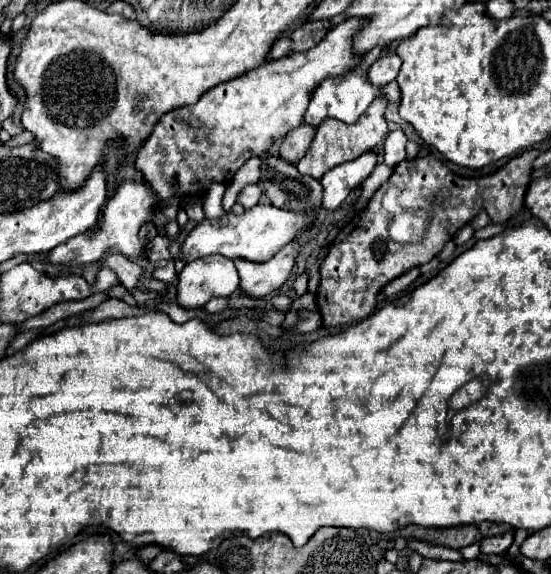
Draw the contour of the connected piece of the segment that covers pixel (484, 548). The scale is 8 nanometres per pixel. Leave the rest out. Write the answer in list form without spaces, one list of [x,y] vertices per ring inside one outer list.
[[[513,532],[489,536],[489,538],[481,540],[481,552],[483,554],[501,554],[511,546],[511,542],[513,542]]]

